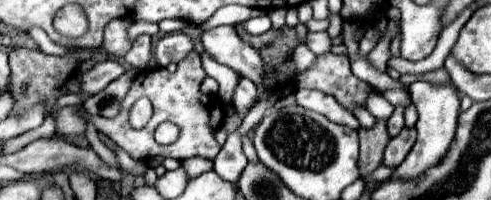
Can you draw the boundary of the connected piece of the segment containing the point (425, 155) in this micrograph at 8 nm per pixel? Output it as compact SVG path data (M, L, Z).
M418 79L408 87L408 91L410 91L412 103L416 105L416 111L418 111L418 121L416 121L418 141L412 147L412 151L408 153L408 157L404 159L404 163L394 169L390 179L418 179L418 175L426 173L426 169L432 169L434 165L438 165L442 161L442 157L446 157L446 153L454 141L454 133L456 133L456 121L458 121L458 113L460 113L460 97L458 97L458 89L452 83L434 85L434 83Z

